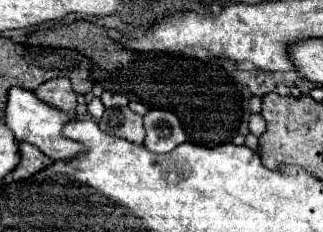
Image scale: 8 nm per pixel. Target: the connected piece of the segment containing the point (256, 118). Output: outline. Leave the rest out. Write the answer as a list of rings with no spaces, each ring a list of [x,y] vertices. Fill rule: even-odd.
[[[260,113],[252,114],[248,123],[250,132],[256,136],[261,136],[266,130],[266,122]]]

